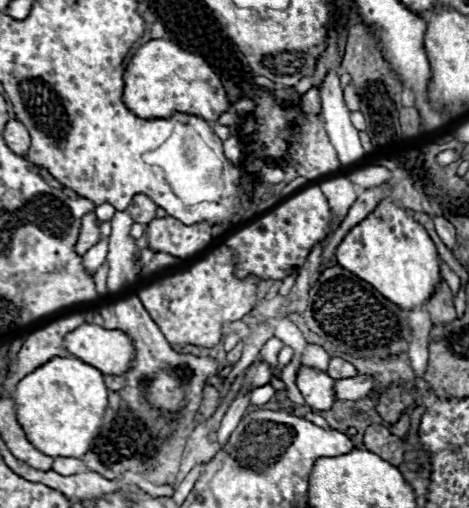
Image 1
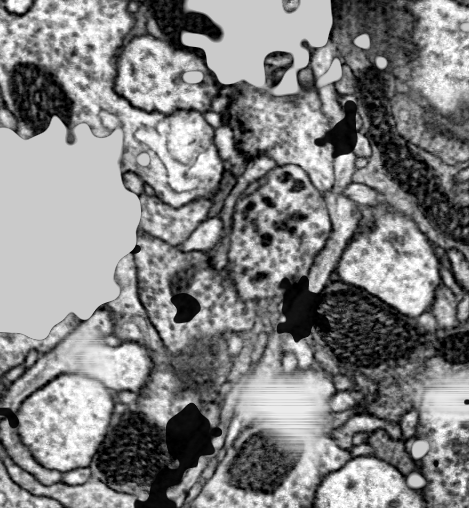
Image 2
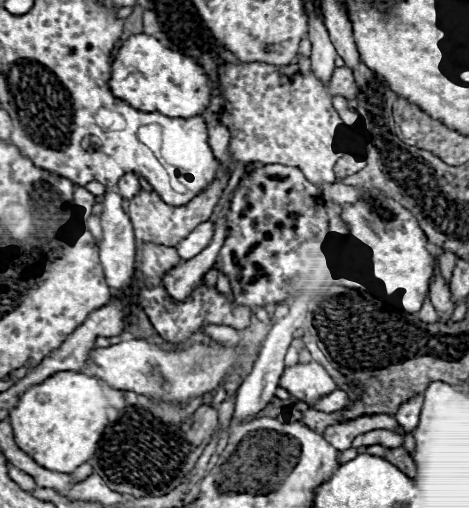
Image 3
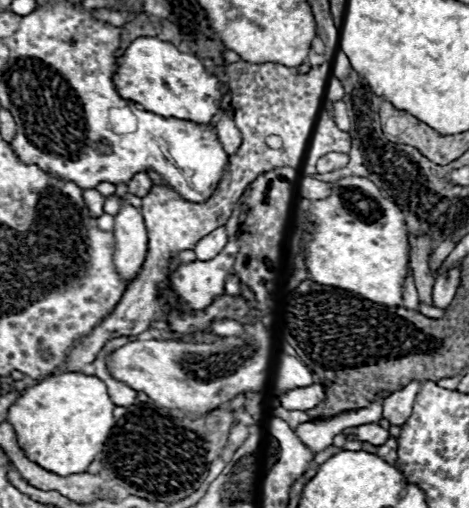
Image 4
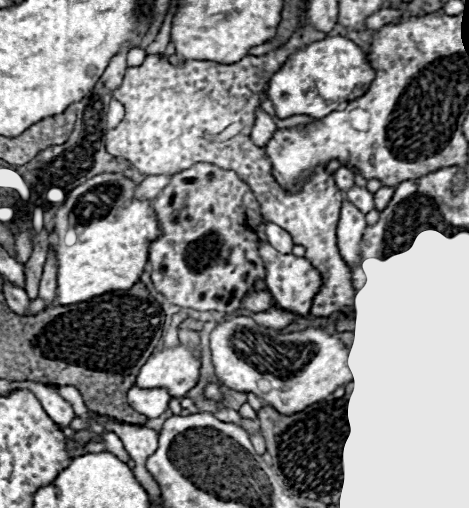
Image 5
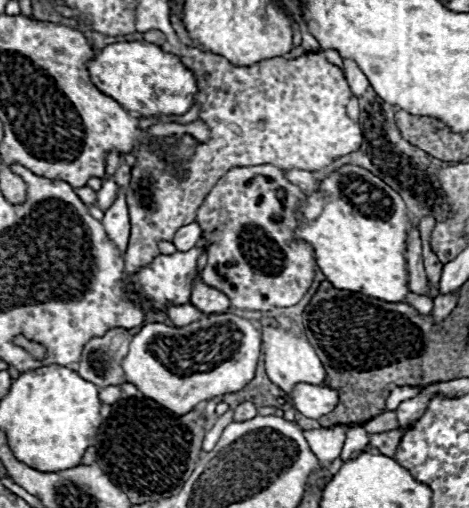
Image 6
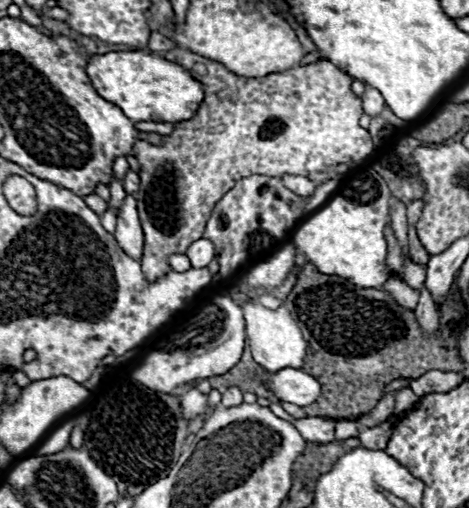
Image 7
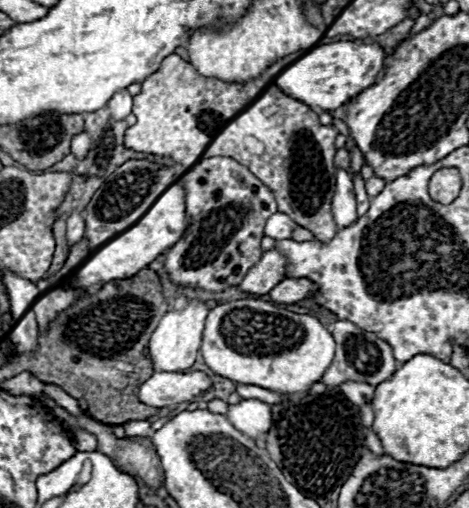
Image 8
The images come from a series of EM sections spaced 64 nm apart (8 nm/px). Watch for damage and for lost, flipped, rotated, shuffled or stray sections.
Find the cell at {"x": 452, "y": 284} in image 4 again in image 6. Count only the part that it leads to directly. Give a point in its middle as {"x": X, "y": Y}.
{"x": 444, "y": 306}

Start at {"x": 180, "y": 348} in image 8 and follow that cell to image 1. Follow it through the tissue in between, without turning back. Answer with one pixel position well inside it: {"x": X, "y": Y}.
{"x": 318, "y": 388}

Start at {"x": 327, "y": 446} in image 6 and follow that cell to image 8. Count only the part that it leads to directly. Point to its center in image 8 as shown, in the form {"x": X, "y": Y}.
{"x": 142, "y": 429}

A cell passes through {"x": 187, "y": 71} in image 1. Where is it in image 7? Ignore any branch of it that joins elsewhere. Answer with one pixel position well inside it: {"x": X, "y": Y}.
{"x": 147, "y": 87}

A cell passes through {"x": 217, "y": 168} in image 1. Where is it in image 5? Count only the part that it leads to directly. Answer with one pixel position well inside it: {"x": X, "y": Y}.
{"x": 424, "y": 85}

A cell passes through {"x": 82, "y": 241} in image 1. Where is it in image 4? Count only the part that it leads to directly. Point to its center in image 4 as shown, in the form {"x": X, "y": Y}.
{"x": 95, "y": 202}

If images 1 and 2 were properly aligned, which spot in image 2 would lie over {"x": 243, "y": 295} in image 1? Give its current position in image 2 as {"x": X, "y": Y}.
{"x": 249, "y": 307}

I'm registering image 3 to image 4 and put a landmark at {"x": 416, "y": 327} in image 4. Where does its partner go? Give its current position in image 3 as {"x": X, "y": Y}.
{"x": 430, "y": 329}

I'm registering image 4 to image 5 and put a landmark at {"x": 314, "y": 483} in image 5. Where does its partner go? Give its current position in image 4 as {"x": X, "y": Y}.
{"x": 165, "y": 485}

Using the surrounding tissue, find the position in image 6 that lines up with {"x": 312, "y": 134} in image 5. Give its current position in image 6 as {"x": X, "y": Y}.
{"x": 156, "y": 134}

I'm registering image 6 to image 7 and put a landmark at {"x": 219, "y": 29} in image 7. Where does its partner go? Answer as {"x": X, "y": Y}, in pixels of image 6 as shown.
{"x": 210, "y": 20}

